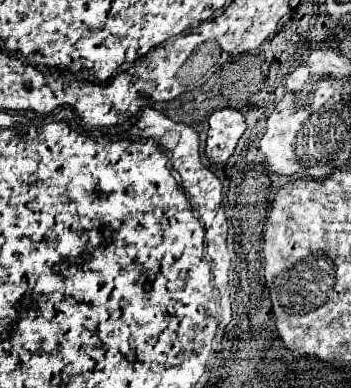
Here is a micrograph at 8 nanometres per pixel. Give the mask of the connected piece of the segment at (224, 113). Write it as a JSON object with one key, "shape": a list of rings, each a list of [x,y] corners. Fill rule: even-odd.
{"shape":[[[221,108],[215,110],[209,118],[209,132],[207,132],[207,148],[205,154],[211,162],[221,164],[225,162],[235,146],[237,140],[245,132],[245,118],[235,108]]]}

